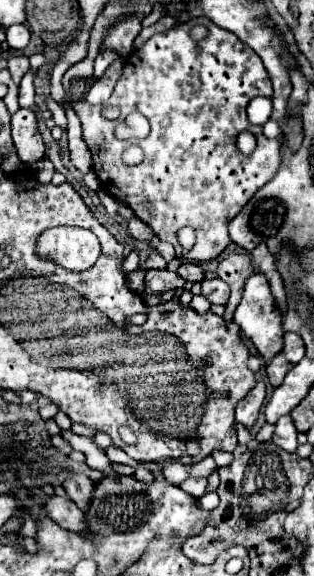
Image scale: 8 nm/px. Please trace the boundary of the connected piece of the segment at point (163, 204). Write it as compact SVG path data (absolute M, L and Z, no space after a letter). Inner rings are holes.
M201 16L177 24L167 34L155 34L143 48L133 50L105 104L93 106L77 100L73 110L81 120L83 140L93 154L93 170L101 186L127 204L161 240L171 242L177 258L205 262L217 258L231 242L227 234L229 208L235 206L239 212L267 178L277 172L281 162L281 142L265 138L263 128L249 124L245 114L251 98L271 98L271 94L271 80L261 58L233 32ZM195 24L203 24L209 30L209 36L201 42L189 38L189 28ZM109 106L119 110L119 118L107 120L101 114ZM131 112L143 114L151 124L151 132L145 138L119 140L115 128ZM241 130L249 130L257 138L257 148L249 156L243 156L235 146ZM133 144L143 150L143 162L129 166L123 162L123 152ZM183 226L191 226L197 232L197 242L191 250L183 250L177 242L175 234Z

